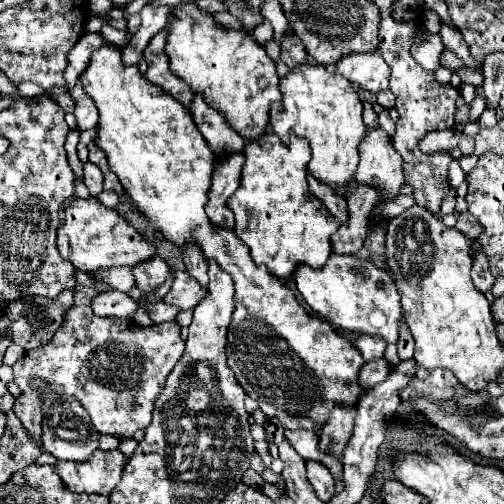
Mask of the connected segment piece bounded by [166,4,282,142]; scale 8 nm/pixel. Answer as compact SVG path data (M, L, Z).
M194 4L174 8L174 14L178 18L168 24L170 36L166 40L170 72L184 80L194 94L200 94L208 106L218 110L244 140L252 142L264 136L270 106L282 100L276 64L266 50L256 44L248 32L222 28L210 14L200 12Z

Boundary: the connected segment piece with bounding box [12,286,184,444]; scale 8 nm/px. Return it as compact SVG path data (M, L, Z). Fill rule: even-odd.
M94 286L76 288L74 304L64 314L64 322L52 342L36 352L24 352L24 356L12 366L14 382L22 390L22 396L16 398L14 414L20 418L24 428L32 432L38 444L42 394L74 396L84 406L100 434L132 438L136 430L144 430L150 424L154 402L184 352L180 326L175 320L144 328L134 320L98 318L92 312L92 300L98 294L100 292ZM34 378L44 380L46 388L36 388Z

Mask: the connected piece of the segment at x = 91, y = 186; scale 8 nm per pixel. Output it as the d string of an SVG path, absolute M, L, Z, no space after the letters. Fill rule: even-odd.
M92 162L84 164L84 182L92 196L98 196L104 190L104 174L100 172L100 168L96 168L96 164Z

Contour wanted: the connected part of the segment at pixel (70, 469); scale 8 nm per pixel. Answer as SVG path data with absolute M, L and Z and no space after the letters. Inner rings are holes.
M114 448L114 450L94 450L90 460L84 460L84 462L58 462L56 472L58 472L58 476L62 478L62 482L66 484L66 488L70 492L94 492L94 494L108 496L112 492L112 488L116 488L116 484L120 482L126 460L128 460L126 454L120 452L118 448Z

